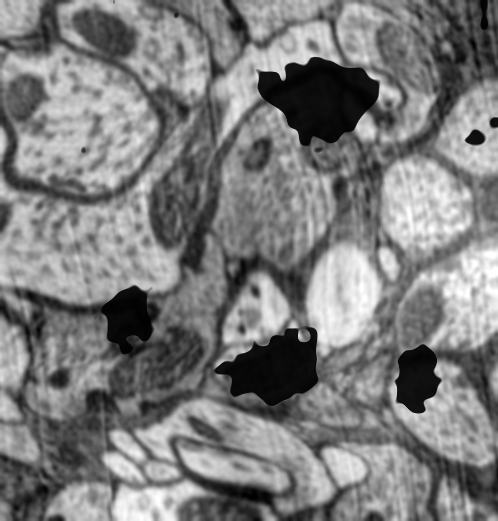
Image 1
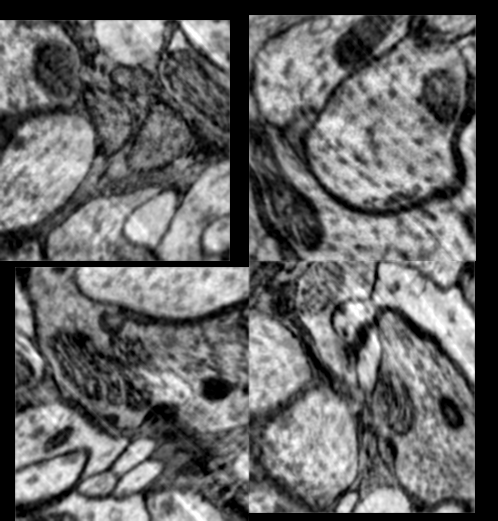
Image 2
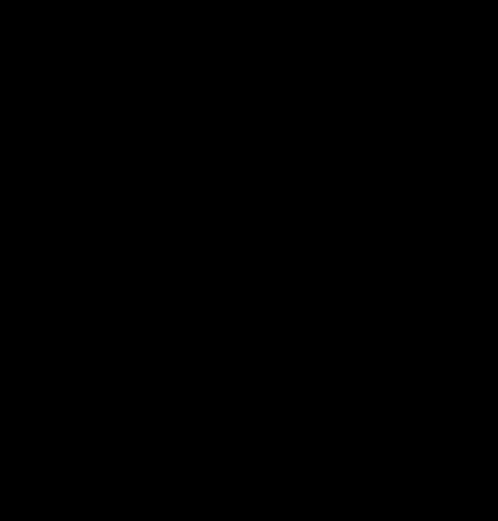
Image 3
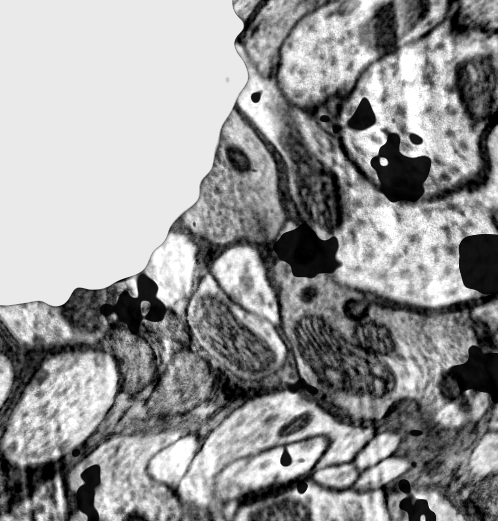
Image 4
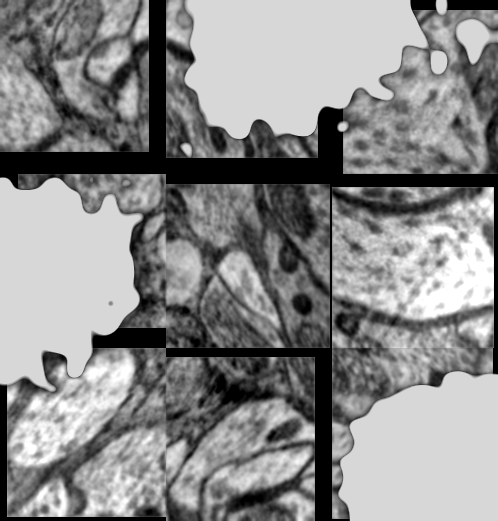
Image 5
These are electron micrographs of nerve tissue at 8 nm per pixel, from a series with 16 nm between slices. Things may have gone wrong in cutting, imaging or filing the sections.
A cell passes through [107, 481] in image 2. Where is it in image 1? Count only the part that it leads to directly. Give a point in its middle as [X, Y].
[156, 471]

